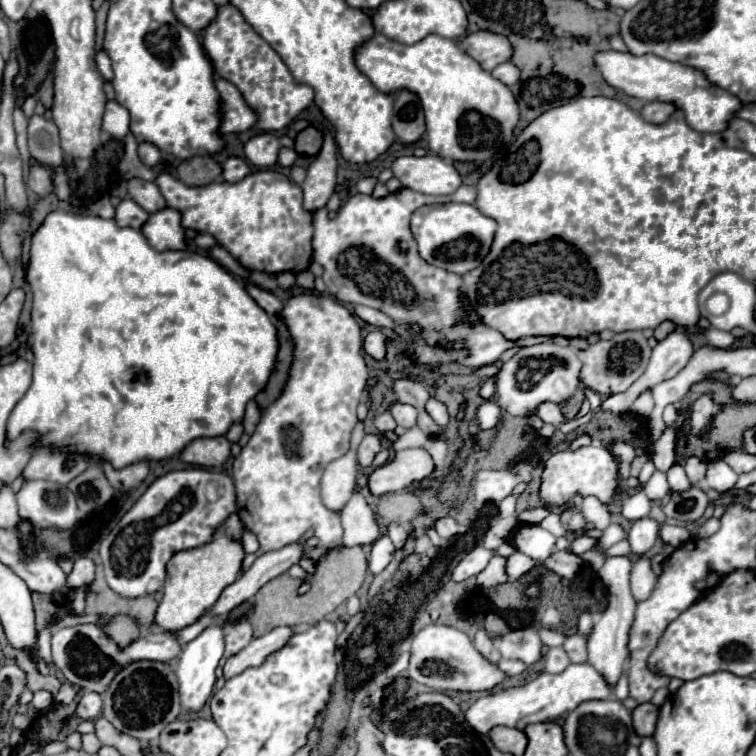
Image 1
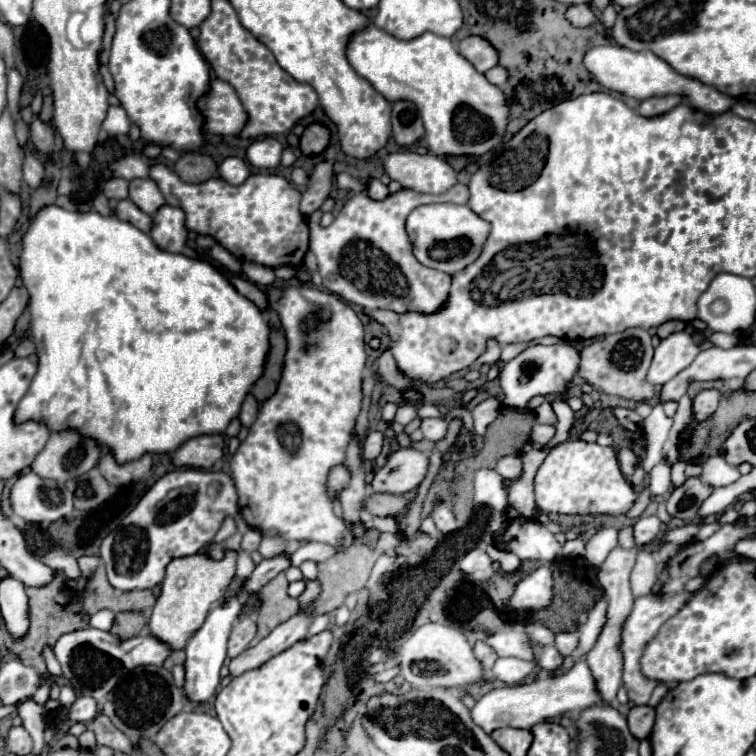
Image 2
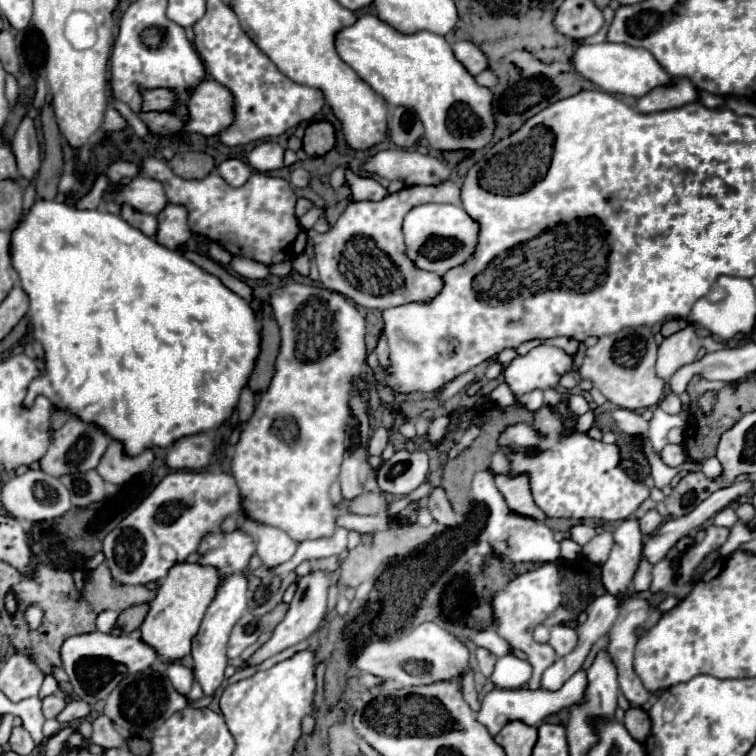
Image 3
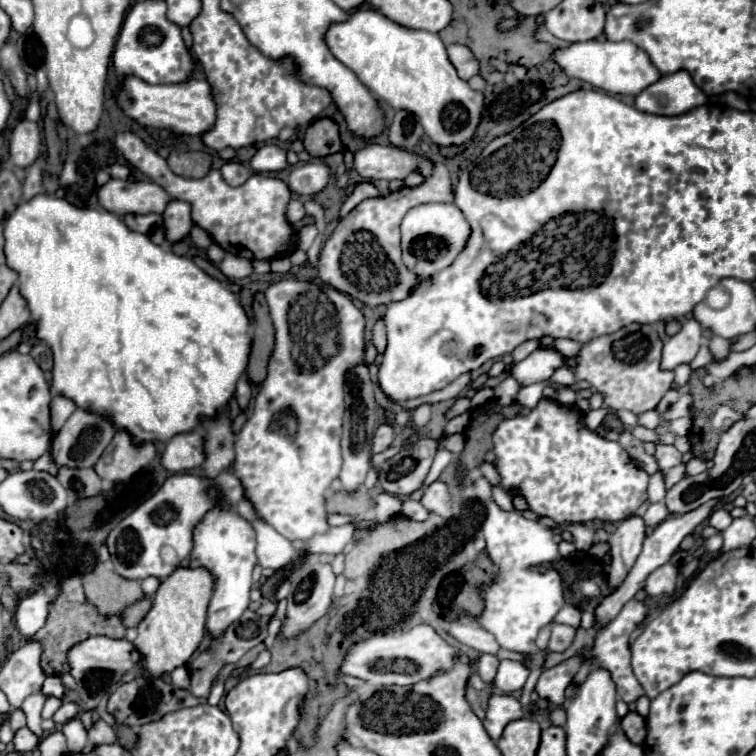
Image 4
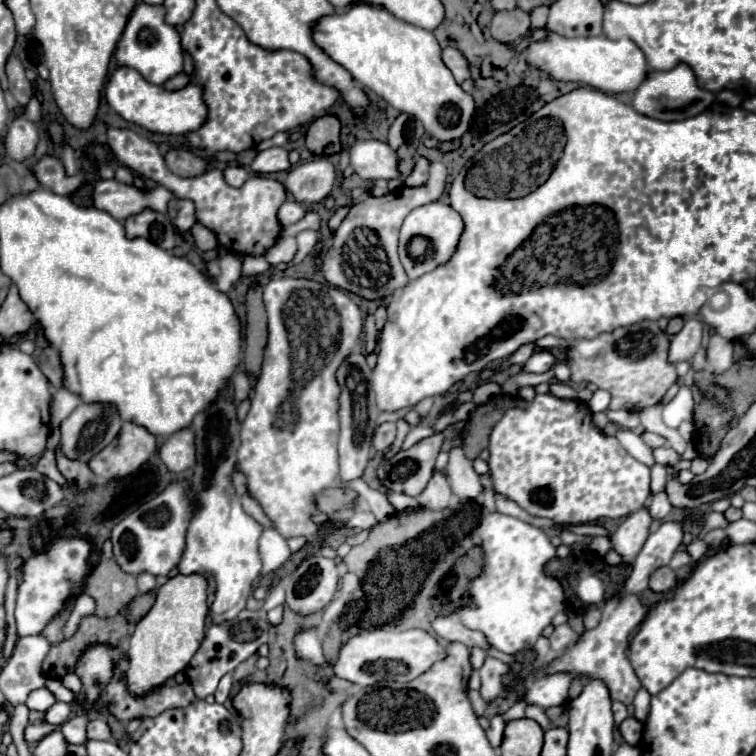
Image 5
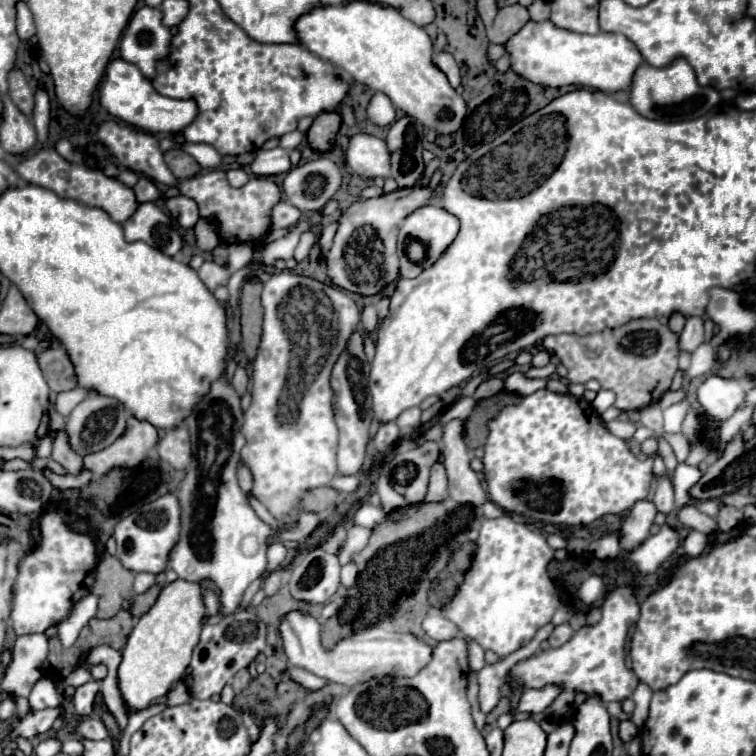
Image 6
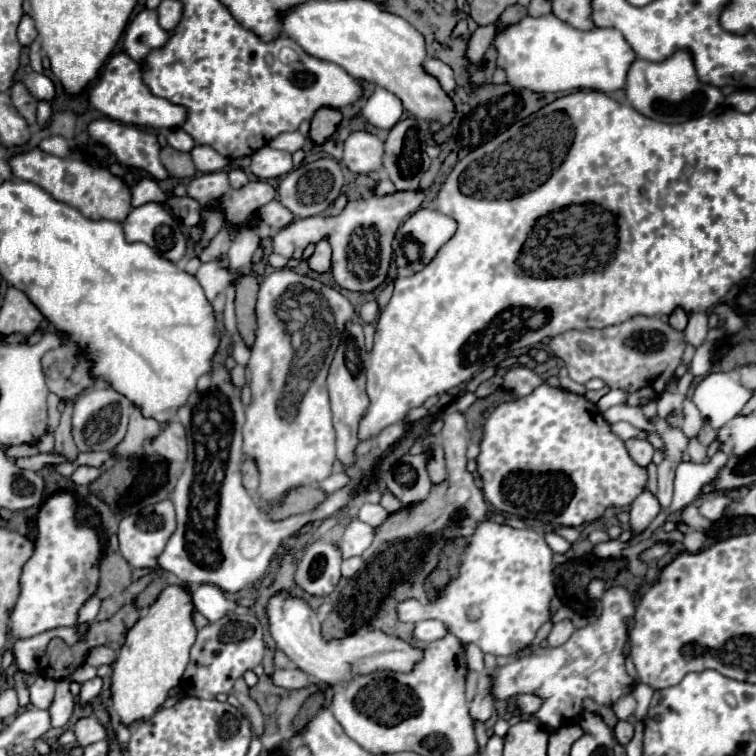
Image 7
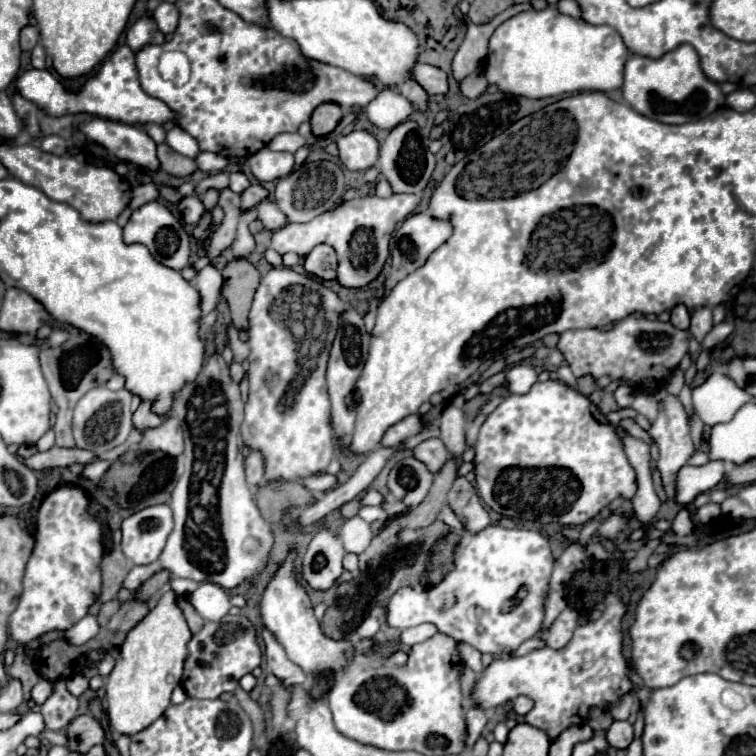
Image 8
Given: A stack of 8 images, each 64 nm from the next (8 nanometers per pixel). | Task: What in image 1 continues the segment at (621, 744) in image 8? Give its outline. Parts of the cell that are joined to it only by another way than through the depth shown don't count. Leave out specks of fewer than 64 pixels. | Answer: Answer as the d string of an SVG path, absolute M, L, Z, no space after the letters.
M646 702L646 704L636 706L636 710L632 714L634 714L634 730L636 730L636 734L652 736L654 730L656 730L660 708L654 706L652 702Z

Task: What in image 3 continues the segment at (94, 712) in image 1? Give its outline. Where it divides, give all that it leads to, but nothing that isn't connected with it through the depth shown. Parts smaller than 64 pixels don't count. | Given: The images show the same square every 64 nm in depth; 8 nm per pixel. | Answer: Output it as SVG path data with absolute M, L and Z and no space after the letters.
M72 700L60 714L58 714L58 722L60 724L70 724L76 720L84 720L88 718L92 712L92 706L84 700Z

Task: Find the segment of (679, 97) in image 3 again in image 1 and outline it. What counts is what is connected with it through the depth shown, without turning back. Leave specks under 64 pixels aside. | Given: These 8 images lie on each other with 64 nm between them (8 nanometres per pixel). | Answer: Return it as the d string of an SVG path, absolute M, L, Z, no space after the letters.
M650 102L642 108L642 118L646 122L652 122L652 124L664 124L672 114L674 114L674 106L672 104L666 104L666 102Z

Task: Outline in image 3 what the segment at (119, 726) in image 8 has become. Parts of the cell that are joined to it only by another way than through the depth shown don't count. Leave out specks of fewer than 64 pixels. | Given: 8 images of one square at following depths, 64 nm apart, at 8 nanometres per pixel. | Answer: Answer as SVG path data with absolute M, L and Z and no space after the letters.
M178 562L168 570L168 576L162 580L156 598L150 604L148 616L140 626L142 640L148 642L164 662L176 662L190 654L192 638L198 634L206 608L216 596L216 586L220 586L220 574L216 574L212 566Z

